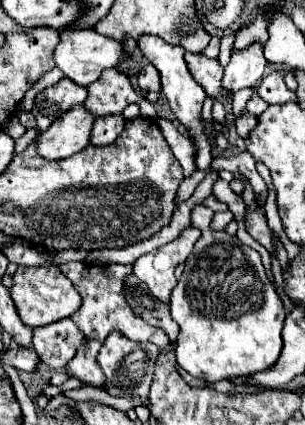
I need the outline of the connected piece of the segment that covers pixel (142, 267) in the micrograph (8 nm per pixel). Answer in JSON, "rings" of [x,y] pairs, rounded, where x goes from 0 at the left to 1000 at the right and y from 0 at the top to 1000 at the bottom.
{"rings":[[[623,534],[577,567],[466,600],[439,619],[439,647],[459,661],[472,661],[525,708],[551,708],[557,689],[577,671],[570,633],[577,633],[577,624],[610,614],[610,605],[636,586],[636,572],[649,567],[649,558],[656,558],[656,544]]]}

